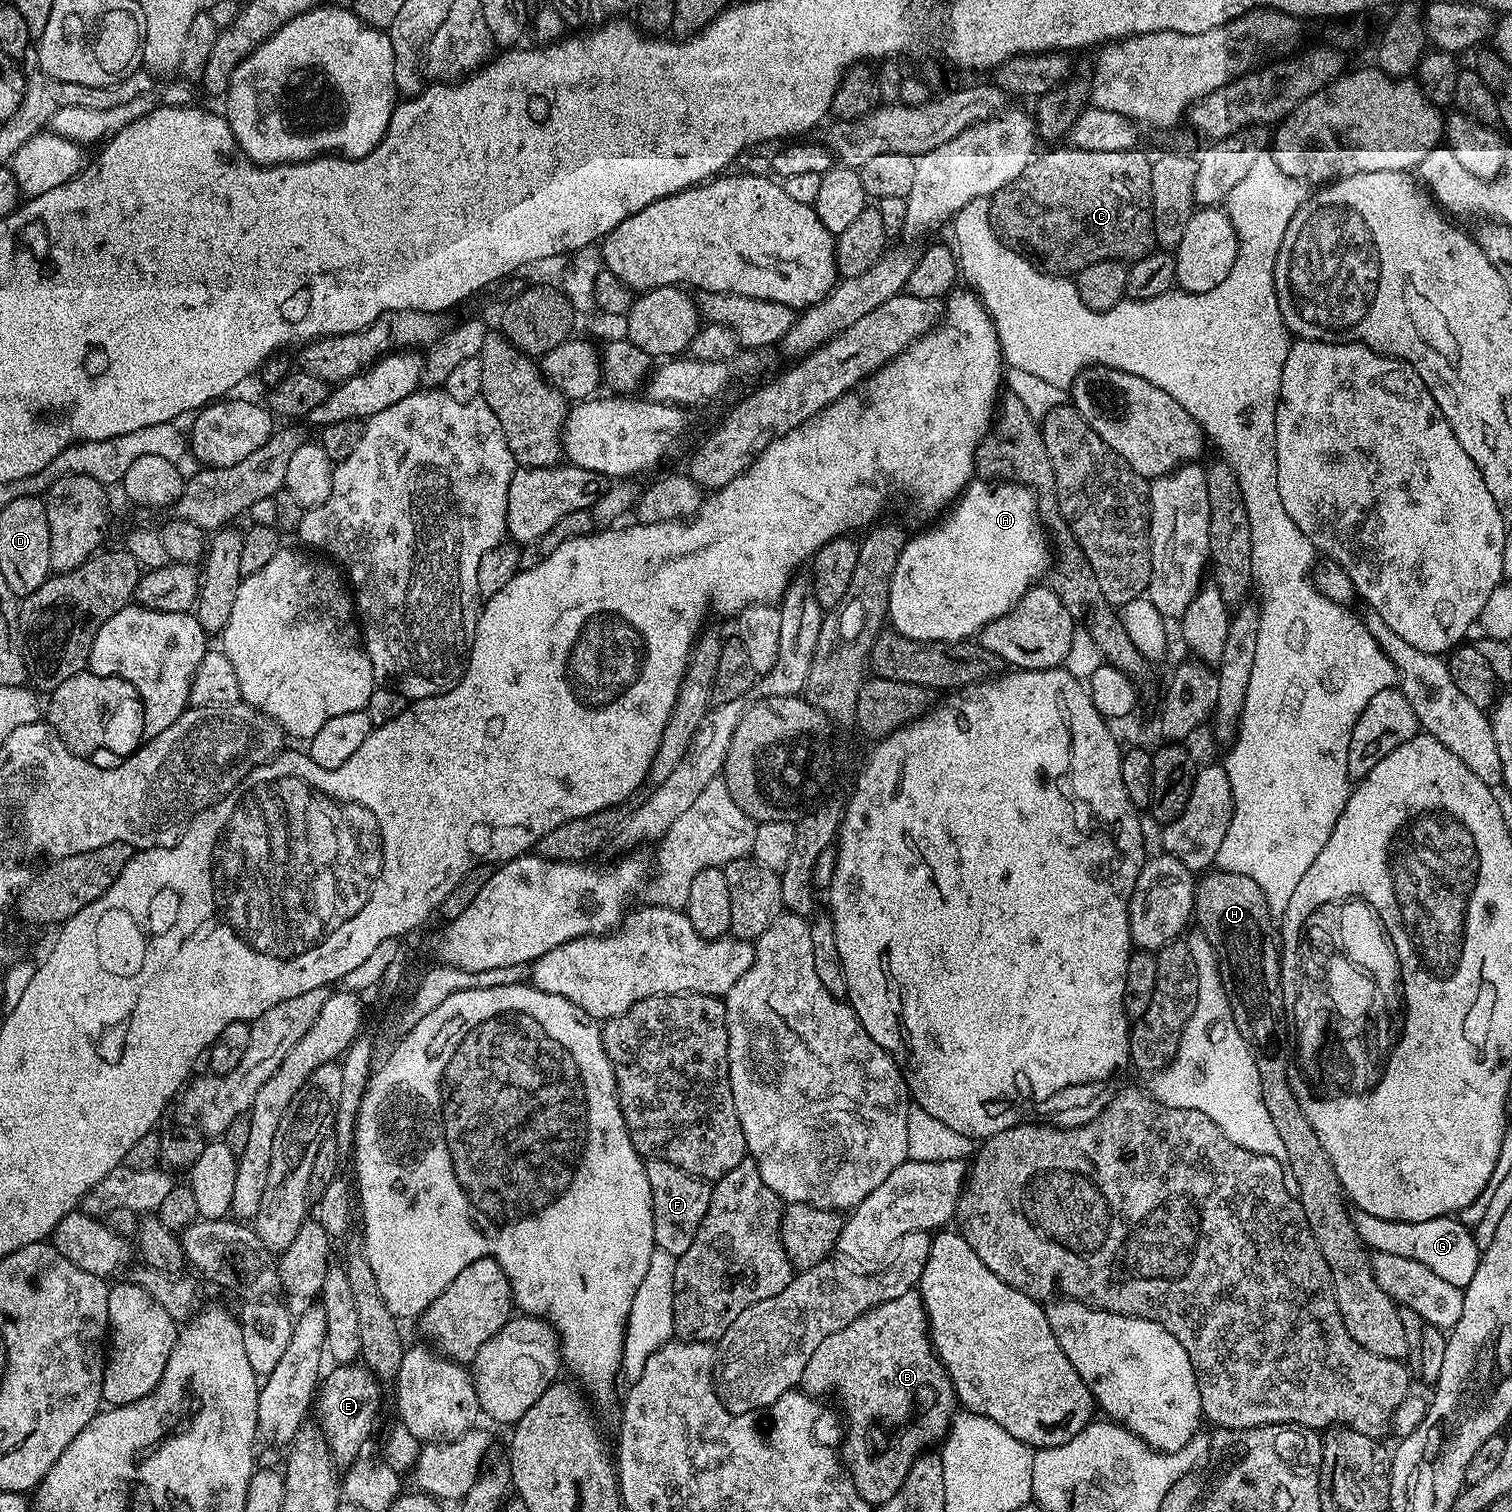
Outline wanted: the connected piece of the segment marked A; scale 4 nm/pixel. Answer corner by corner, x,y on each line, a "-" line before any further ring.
983,478
973,479
972,483
956,497
950,510
945,511
937,520
940,521
933,528
928,528
925,532
918,533
913,540
912,537
905,539
904,547
900,549
898,560
892,571
892,578
888,581
888,610
886,616
890,621
891,631
902,634
906,638
921,640
922,642
937,640
943,644
955,644
958,640
972,640
991,620
997,620
1006,615
1028,593
1029,588
1039,581
1036,579
1044,571
1044,575
1049,571
1050,540
1046,535
1046,529
1036,506
1033,489
1023,484
1013,484
1011,482
991,484

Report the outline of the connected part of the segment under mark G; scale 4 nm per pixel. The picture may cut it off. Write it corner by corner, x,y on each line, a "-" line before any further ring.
1356,1208
1352,1212
1352,1221
1365,1248
1373,1253
1385,1252
1417,1259
1453,1286
1468,1288
1470,1278
1474,1278
1474,1270
1478,1270
1481,1250
1475,1244
1473,1229
1464,1225
1455,1215
1430,1218
1426,1222
1402,1222
1374,1218
1374,1214
1366,1214
1366,1210

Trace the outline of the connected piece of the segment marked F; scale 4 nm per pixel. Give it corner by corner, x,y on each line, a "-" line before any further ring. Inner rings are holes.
644,1160
644,1169
646,1182
650,1182
656,1247
678,1258
686,1254
686,1250
690,1250
694,1234
698,1234
698,1226
702,1226
702,1218
706,1218
712,1184
698,1176
691,1176
678,1166
670,1166
670,1162
661,1160

